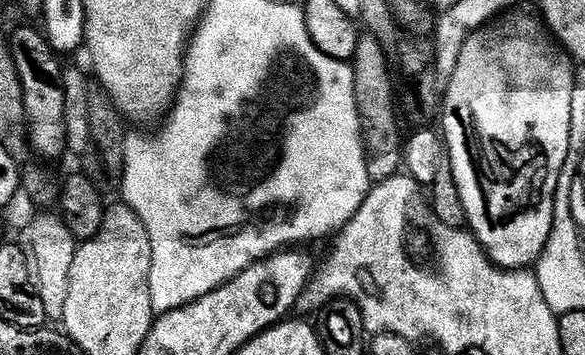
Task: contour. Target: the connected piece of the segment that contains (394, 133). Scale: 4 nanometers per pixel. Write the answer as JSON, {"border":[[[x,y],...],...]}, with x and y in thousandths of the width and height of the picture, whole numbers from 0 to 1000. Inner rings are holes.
{"border":[[[617,101],[609,149],[598,175],[605,211],[605,279],[612,301],[612,335],[615,338],[615,386],[622,394],[622,445],[626,448],[626,482],[631,501],[643,515],[662,513],[662,499],[670,499],[685,485],[691,459],[692,389],[684,386],[684,330],[677,321],[677,285],[680,296],[680,251],[670,242],[674,228],[674,194],[667,180],[667,161],[660,152],[658,130],[651,127],[644,104]]]}

